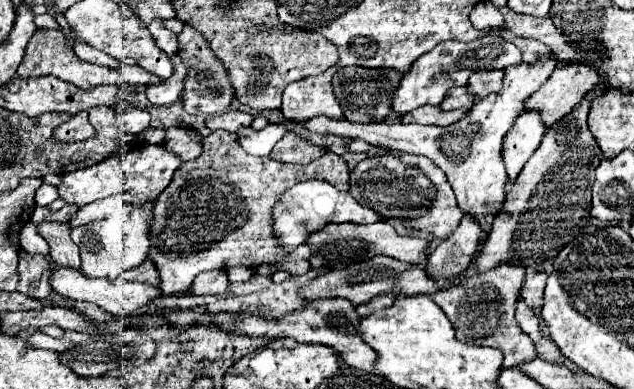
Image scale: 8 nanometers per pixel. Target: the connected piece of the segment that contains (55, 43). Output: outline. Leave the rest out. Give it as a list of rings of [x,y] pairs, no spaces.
[[[37,30],[31,38],[31,42],[27,44],[23,62],[17,70],[17,74],[21,78],[33,78],[33,76],[55,76],[59,80],[71,82],[79,88],[95,88],[101,84],[135,84],[135,86],[159,86],[165,84],[163,78],[149,74],[147,70],[139,68],[139,66],[123,66],[119,70],[109,68],[109,66],[99,66],[99,64],[91,64],[81,60],[73,48],[67,46],[67,36],[63,34],[63,30]]]

